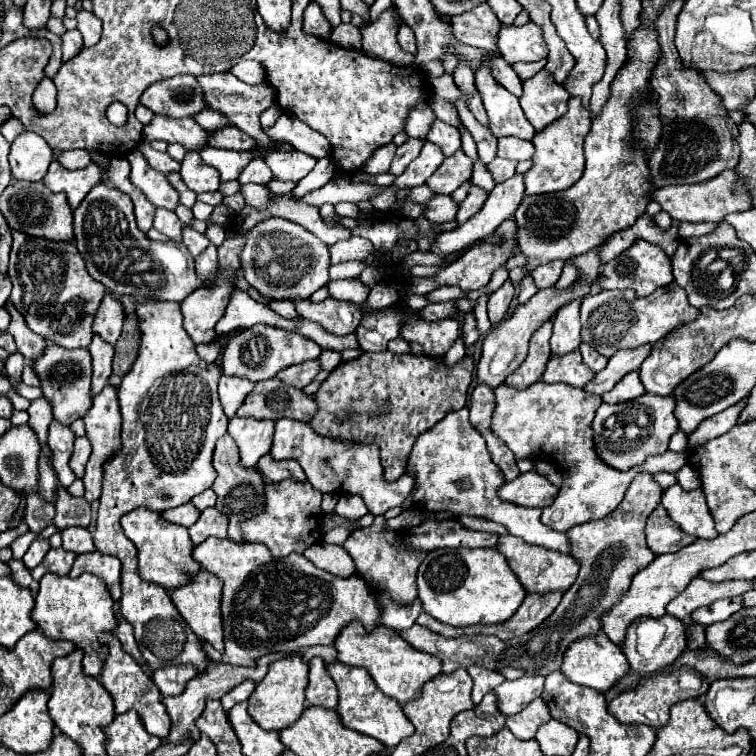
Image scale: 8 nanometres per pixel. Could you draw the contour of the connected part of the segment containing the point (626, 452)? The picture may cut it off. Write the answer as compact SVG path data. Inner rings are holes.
M645 393L637 399L625 401L625 403L617 403L617 405L607 405L601 403L595 419L591 423L593 429L593 443L595 443L595 453L599 455L599 459L619 471L629 471L635 465L641 465L647 457L651 455L661 455L667 451L669 447L669 439L673 433L677 433L677 421L675 421L675 403L671 401L671 397L661 397L661 395L653 395L653 393ZM635 409L643 411L647 415L647 425L651 427L639 427L641 417L637 417L637 427L635 427Z

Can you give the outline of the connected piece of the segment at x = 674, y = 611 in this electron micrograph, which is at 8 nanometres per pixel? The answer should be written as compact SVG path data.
M695 577L687 589L683 593L679 593L679 603L669 603L667 605L667 613L677 617L677 619L685 619L689 617L691 611L703 607L703 605L711 605L717 599L725 599L725 597L737 597L743 595L747 591L753 589L753 581L723 581L723 583L713 583L707 581L703 577Z

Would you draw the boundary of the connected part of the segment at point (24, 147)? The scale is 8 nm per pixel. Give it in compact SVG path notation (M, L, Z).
M23 131L13 143L9 153L11 173L15 179L41 181L53 161L53 151L37 133Z

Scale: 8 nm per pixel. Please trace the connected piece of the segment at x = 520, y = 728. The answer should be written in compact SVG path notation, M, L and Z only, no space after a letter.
M541 697L533 699L521 713L507 717L507 727L519 739L535 739L537 729L551 719L551 713Z

